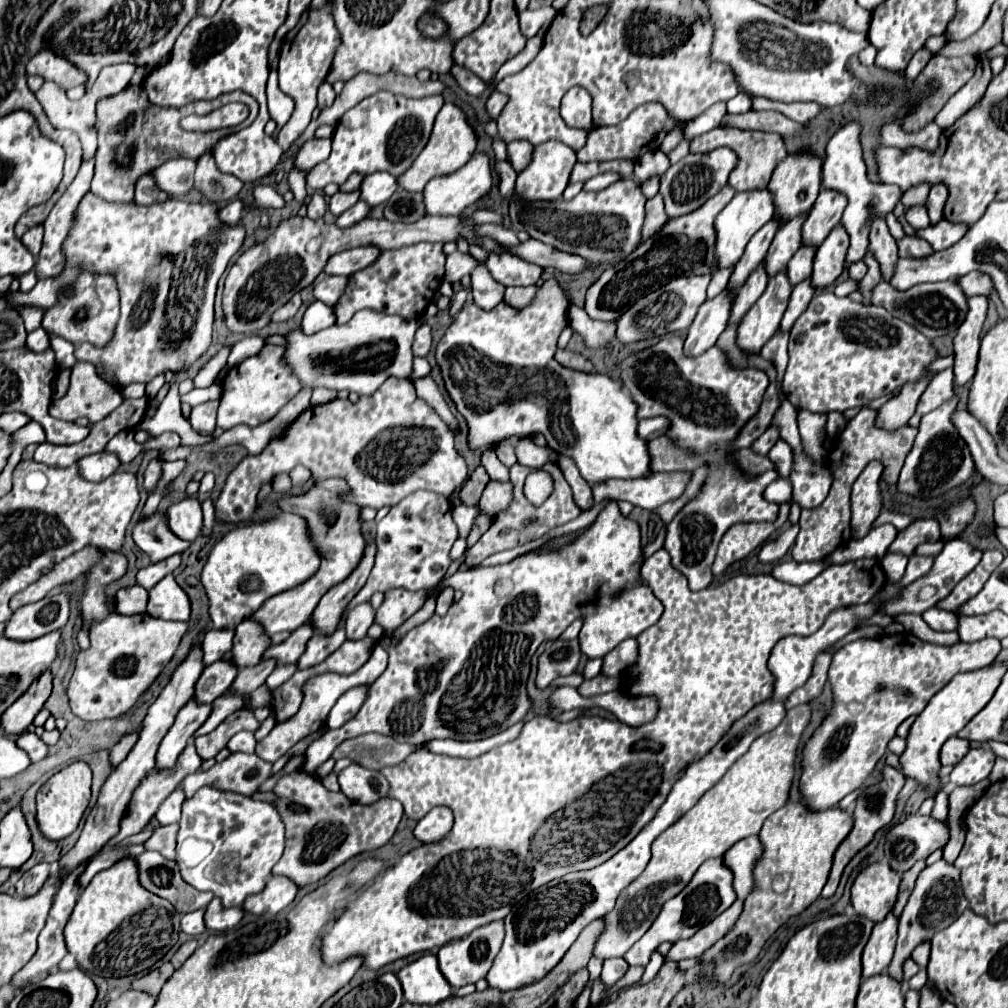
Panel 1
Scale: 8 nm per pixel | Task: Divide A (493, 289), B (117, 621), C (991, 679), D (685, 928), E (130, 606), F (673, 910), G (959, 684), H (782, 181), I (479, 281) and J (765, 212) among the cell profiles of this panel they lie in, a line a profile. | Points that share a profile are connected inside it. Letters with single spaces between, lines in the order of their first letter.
A I
B
C G
D F
E
H
J

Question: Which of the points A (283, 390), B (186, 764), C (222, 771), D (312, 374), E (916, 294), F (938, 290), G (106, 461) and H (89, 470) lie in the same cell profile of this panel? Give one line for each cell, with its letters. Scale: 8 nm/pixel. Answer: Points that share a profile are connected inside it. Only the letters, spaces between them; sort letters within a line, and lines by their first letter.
A
B
C
D
E F
G H

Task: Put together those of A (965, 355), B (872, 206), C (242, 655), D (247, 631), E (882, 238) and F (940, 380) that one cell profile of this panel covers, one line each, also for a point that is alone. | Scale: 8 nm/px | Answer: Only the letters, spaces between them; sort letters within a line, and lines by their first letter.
A
B
C D
E
F

